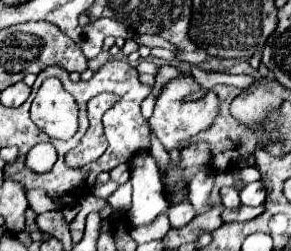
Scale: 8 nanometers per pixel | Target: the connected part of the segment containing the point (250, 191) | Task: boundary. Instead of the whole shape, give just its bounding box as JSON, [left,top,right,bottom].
[240,181,266,205]

